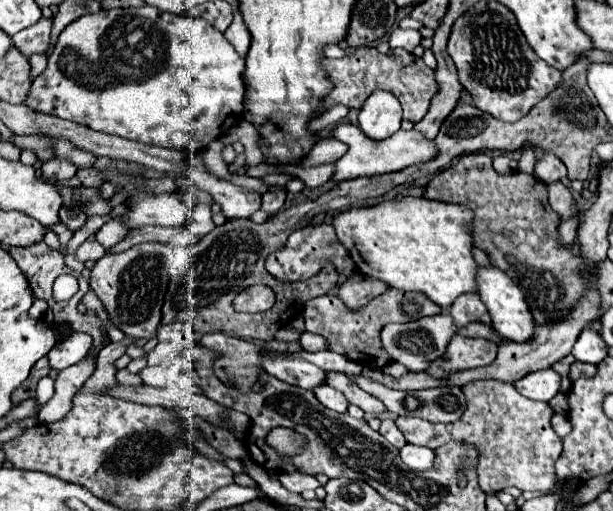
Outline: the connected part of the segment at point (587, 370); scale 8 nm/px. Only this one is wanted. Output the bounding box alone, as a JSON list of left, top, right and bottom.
[571,361,597,381]

